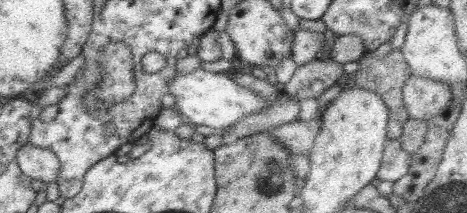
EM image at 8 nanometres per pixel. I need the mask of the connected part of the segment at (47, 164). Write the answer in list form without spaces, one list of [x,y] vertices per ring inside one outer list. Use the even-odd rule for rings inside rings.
[[[26,142],[17,149],[16,161],[24,175],[45,181],[47,186],[58,179],[61,163],[53,151]]]

